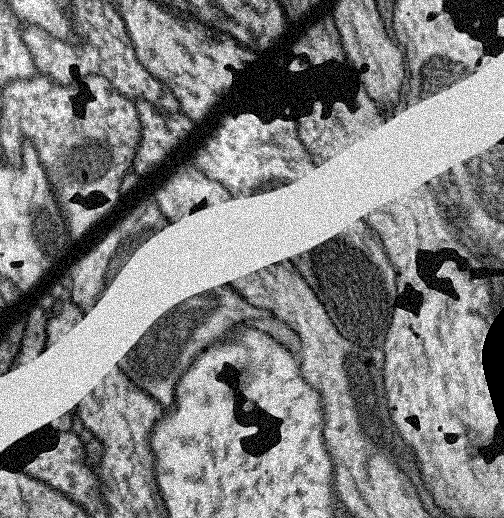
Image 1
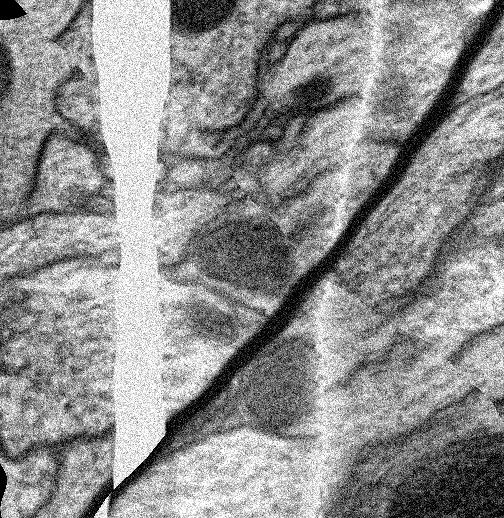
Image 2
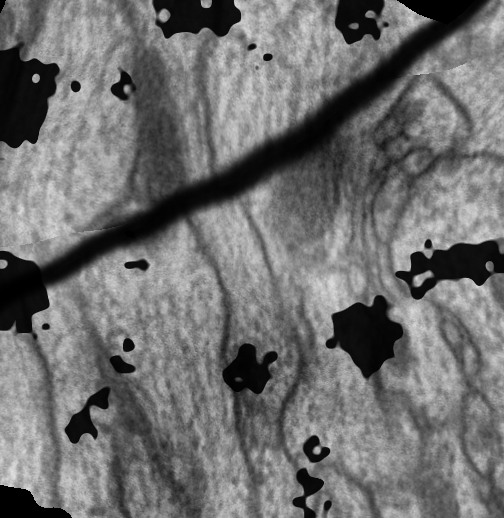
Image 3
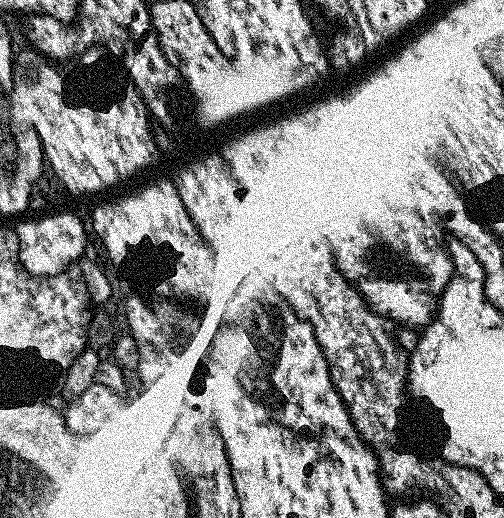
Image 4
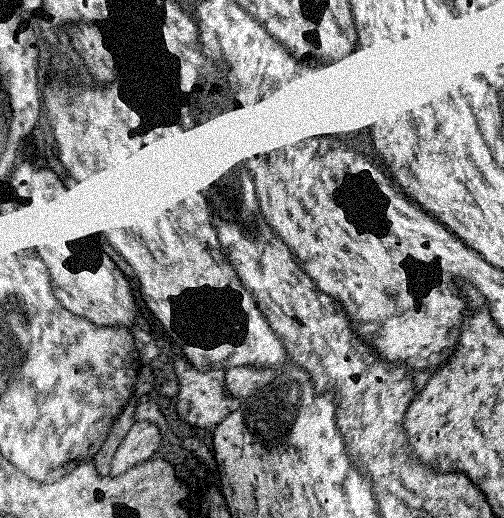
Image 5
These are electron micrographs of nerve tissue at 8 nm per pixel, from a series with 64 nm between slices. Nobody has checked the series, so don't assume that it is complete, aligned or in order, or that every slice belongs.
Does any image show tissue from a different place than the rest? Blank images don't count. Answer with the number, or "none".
none

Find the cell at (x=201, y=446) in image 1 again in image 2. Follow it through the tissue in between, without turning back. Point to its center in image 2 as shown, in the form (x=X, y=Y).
(x=87, y=341)

